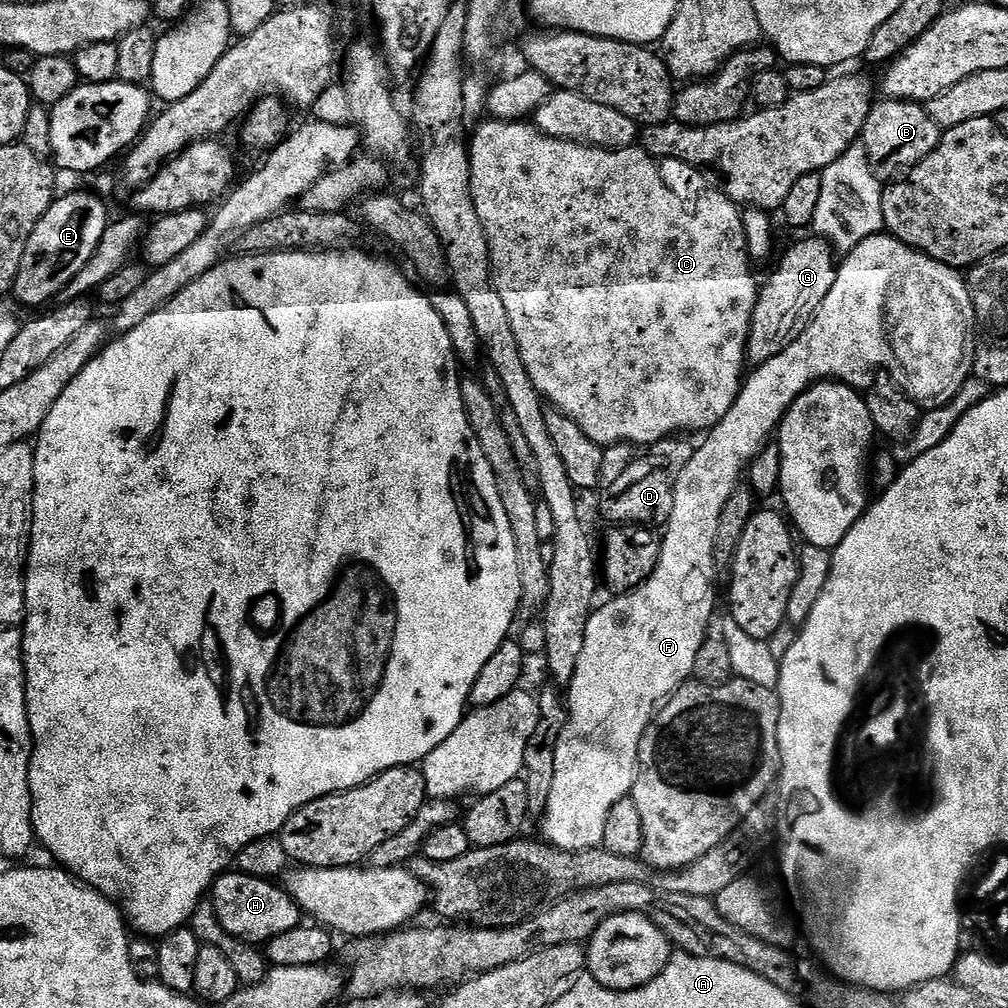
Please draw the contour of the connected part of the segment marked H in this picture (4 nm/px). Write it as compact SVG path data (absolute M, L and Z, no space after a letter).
M239 870L223 872L213 882L210 901L218 914L218 922L222 922L224 932L253 946L267 945L268 941L300 927L302 923L300 908L279 883L254 878Z

